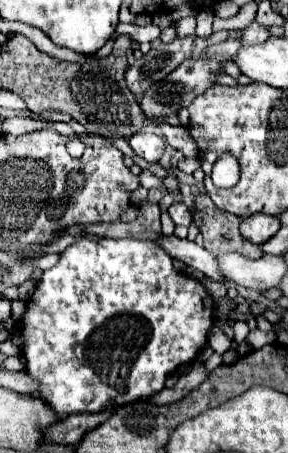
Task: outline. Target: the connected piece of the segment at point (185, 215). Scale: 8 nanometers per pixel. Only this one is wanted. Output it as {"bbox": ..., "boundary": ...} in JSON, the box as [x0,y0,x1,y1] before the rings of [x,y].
{"bbox":[169,204,191,226],"boundary":[[[173,204],[169,206],[169,216],[175,224],[183,224],[183,226],[189,226],[191,224],[191,212],[185,204]]]}

